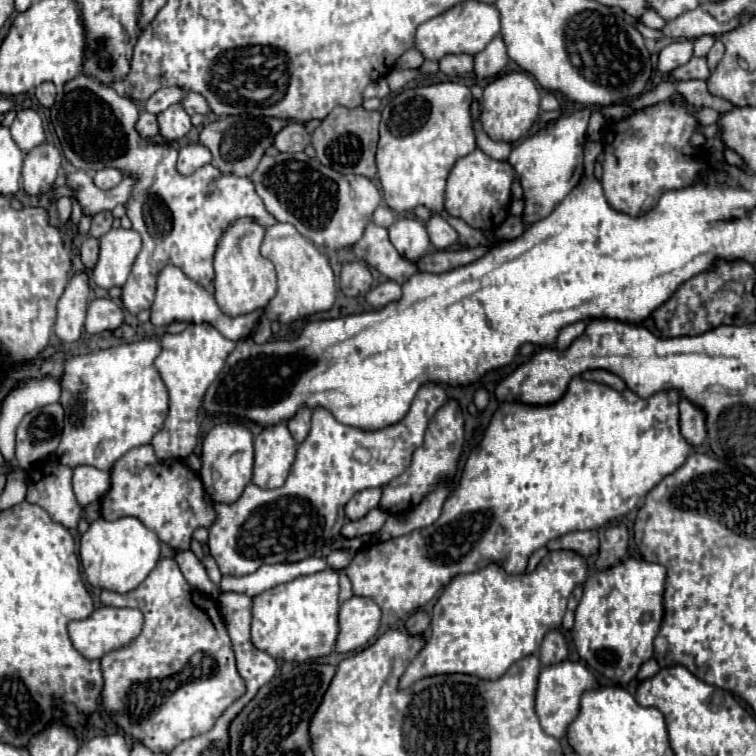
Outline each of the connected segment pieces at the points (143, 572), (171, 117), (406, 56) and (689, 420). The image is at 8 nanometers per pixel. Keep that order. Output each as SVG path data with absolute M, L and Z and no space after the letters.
M98 518L90 524L90 528L82 534L82 540L80 540L80 562L82 562L82 568L84 568L86 580L92 586L106 588L110 592L126 594L126 592L134 590L154 570L158 560L160 560L160 540L158 540L156 532L146 528L142 522L138 522L138 518L118 518L118 520L112 520L112 522Z
M174 104L174 106L166 108L166 110L160 112L156 118L158 118L160 134L162 134L166 140L180 140L180 138L186 136L188 130L192 128L190 116L186 114L186 110L182 110L180 104Z
M410 48L410 50L406 50L406 52L398 58L396 68L400 68L400 70L404 70L404 68L420 68L422 62L424 62L424 58L420 56L420 52L414 50L414 48Z
M688 398L680 400L680 430L682 436L694 444L700 446L706 440L706 414L700 406L692 404Z

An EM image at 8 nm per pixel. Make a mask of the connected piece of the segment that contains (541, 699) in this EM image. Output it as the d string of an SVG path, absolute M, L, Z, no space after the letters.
M560 662L554 666L546 666L540 672L538 678L538 690L536 690L536 714L540 718L540 726L546 734L554 736L556 740L564 738L568 732L568 726L576 720L580 712L580 698L584 692L598 688L596 676L580 662Z

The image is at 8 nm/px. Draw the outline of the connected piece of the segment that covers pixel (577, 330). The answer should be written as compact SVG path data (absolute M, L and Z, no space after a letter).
M576 322L576 324L566 326L566 328L560 332L558 340L556 340L556 348L566 350L566 348L568 348L568 346L578 338L578 336L584 334L584 330L586 330L586 322Z

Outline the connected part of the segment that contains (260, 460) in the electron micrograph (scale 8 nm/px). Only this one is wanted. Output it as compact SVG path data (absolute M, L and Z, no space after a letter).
M284 422L264 428L254 438L254 478L260 488L278 488L286 482L296 460L296 442Z

